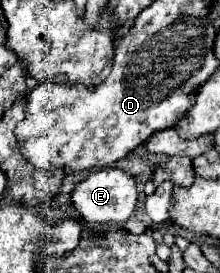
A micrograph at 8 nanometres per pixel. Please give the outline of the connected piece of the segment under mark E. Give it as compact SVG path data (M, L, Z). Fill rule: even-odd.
M102 168L100 172L90 174L72 192L72 204L88 226L126 222L136 208L136 198L138 198L138 190L136 190L134 178L128 172L118 168Z

